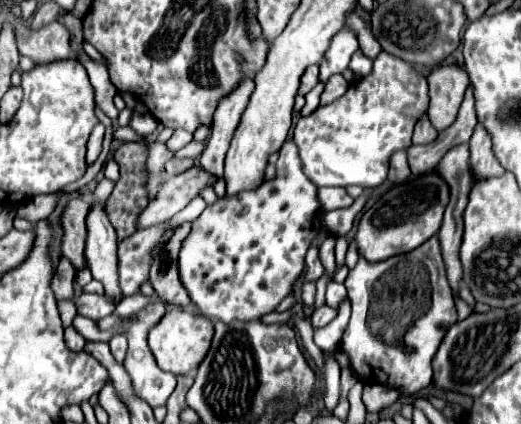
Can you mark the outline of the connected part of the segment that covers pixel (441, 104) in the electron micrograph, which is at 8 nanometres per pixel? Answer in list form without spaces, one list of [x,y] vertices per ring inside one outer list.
[[[438,66],[428,76],[428,116],[438,132],[454,124],[468,84],[466,70],[458,66]]]

